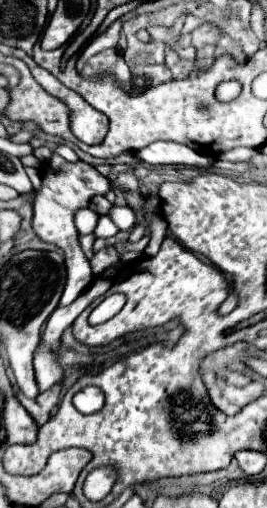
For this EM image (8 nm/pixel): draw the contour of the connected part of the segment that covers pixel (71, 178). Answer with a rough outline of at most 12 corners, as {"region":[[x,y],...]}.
{"region":[[83,160],[43,164],[33,230],[65,252],[69,306],[93,282],[73,214],[111,182]]}

